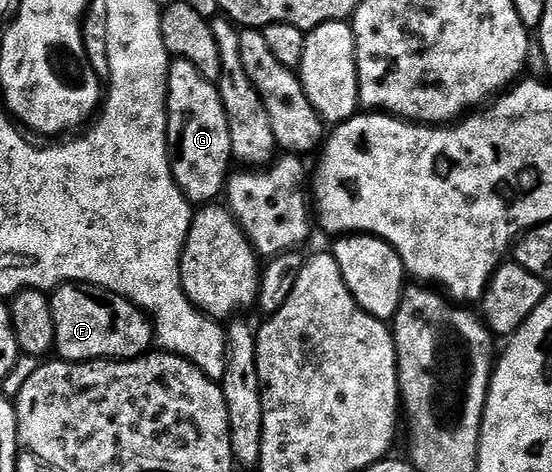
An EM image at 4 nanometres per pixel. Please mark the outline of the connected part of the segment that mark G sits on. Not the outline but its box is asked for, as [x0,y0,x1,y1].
[166,59,233,206]

